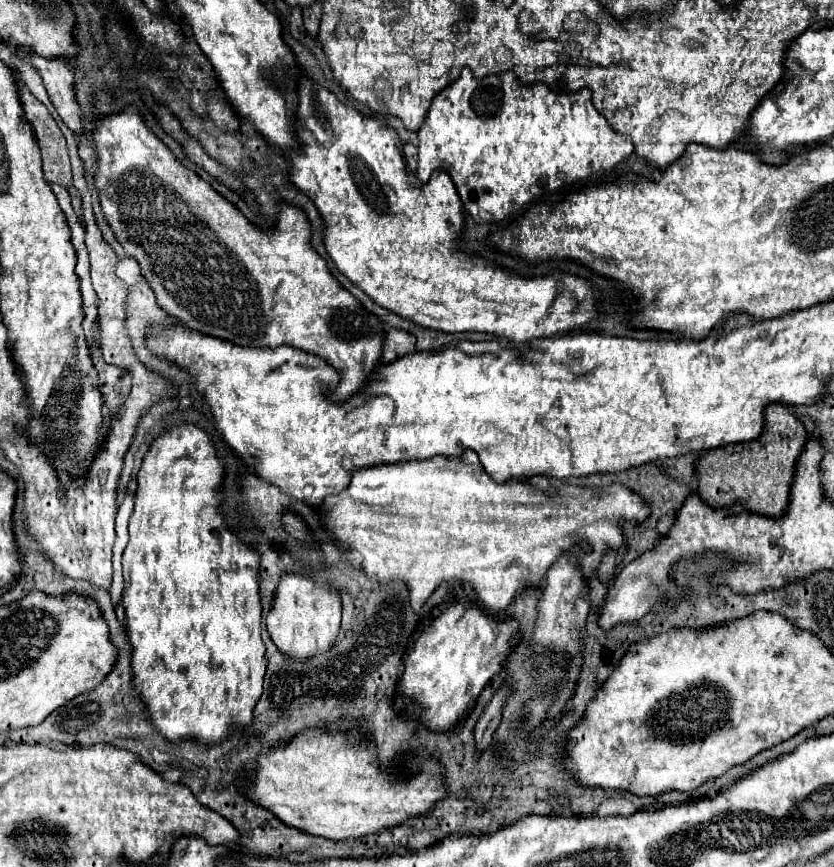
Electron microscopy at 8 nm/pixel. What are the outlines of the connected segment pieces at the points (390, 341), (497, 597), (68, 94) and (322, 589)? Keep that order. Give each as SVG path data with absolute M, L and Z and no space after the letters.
M387 329L385 331L385 345L381 353L381 361L389 363L397 357L403 357L403 353L415 351L415 337L403 329Z
M465 451L465 455L463 455L461 459L433 457L433 459L425 459L425 461L407 461L407 463L397 463L397 465L379 465L379 467L367 467L367 469L363 469L363 471L357 471L357 473L353 475L351 485L349 485L343 493L329 495L329 497L327 497L327 501L325 501L323 509L321 509L321 523L323 523L323 531L325 531L327 535L335 537L337 543L339 543L339 547L341 547L345 553L349 553L349 551L353 551L353 549L357 549L357 551L361 553L361 557L363 557L361 567L363 567L363 571L365 571L367 577L375 577L377 581L403 579L403 581L409 585L409 589L411 589L411 607L413 607L415 611L419 611L419 609L423 607L423 603L429 599L429 595L435 591L435 587L437 587L441 581L453 577L453 579L459 579L459 581L463 581L463 583L469 581L469 583L473 585L475 595L477 595L479 601L483 603L483 607L489 609L489 611L493 611L493 613L499 613L499 611L503 611L503 609L513 601L515 593L527 589L529 585L539 585L541 579L545 577L549 565L551 565L561 553L565 553L565 551L569 551L571 547L579 545L579 541L587 541L589 545L593 545L593 553L581 555L581 569L583 569L583 573L587 575L587 573L591 573L593 569L597 569L599 563L601 563L603 551L609 549L609 547L617 549L617 547L621 545L621 541L623 541L623 537L621 537L623 521L641 523L641 521L647 519L649 511L651 511L651 509L647 507L647 503L645 503L639 495L635 495L633 491L629 491L629 489L623 487L623 485L611 485L611 487L605 487L605 489L601 489L601 491L597 491L597 493L593 493L591 489L567 485L567 487L563 487L561 493L555 495L555 497L549 497L549 495L545 495L545 493L541 493L541 491L537 491L537 489L533 489L533 487L529 487L529 485L523 485L521 481L507 481L507 483L501 483L501 485L499 485L499 483L495 483L495 481L485 473L483 465L481 465L479 459L477 459L477 453Z
M31 55L31 63L39 71L43 85L49 93L49 99L55 105L57 113L63 117L63 123L75 135L81 135L83 133L83 113L75 99L75 77L67 69L65 61L53 61L53 59Z
M283 573L279 579L279 587L275 591L269 621L269 633L285 655L293 659L315 657L319 653L329 651L329 645L333 645L339 633L341 593L333 585L321 585L301 575Z

